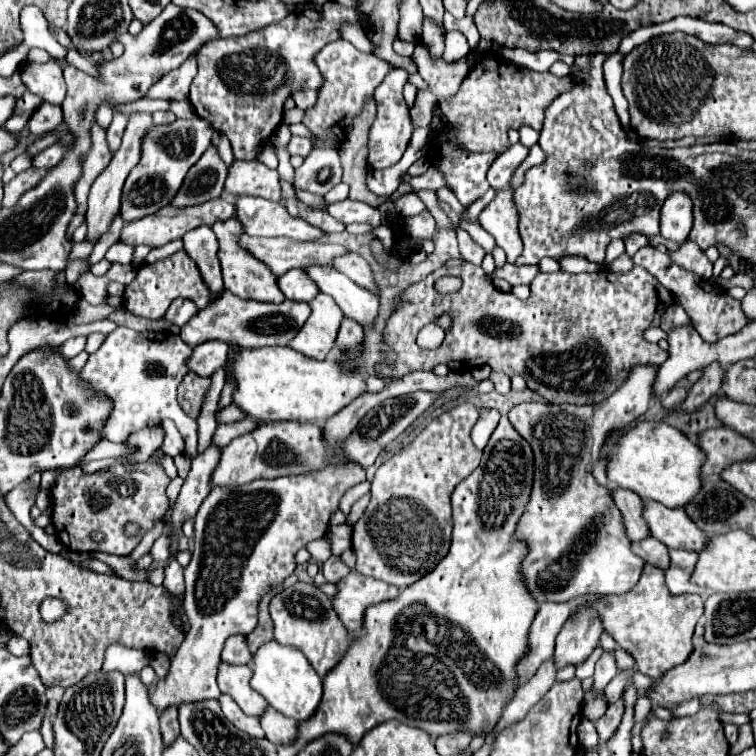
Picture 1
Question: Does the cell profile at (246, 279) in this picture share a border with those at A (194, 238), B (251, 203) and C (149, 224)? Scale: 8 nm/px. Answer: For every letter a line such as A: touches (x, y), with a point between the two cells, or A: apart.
A: touches (217, 258)
B: touches (241, 223)
C: touches (222, 219)

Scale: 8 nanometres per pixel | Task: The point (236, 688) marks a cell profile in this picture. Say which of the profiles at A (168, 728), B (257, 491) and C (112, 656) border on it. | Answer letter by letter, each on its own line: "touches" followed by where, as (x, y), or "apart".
A: apart
B: touches (216, 678)
C: apart

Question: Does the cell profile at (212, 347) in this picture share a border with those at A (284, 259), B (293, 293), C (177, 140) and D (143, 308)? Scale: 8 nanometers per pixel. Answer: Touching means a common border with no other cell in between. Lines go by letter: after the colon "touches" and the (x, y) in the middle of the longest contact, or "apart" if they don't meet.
A: apart
B: apart
C: apart
D: apart

